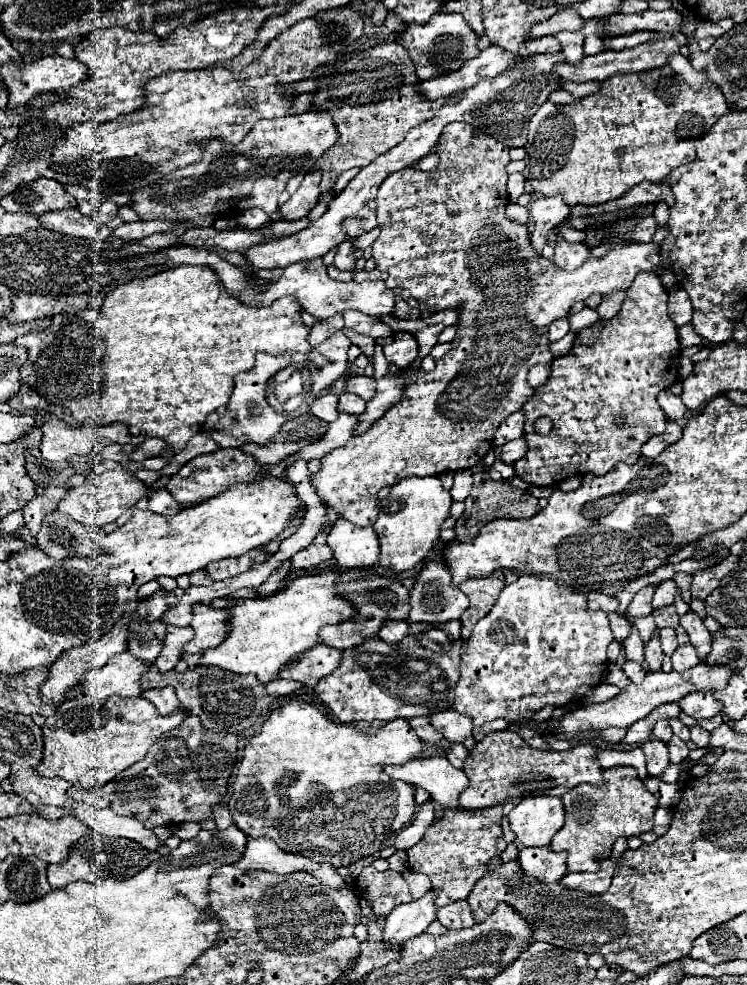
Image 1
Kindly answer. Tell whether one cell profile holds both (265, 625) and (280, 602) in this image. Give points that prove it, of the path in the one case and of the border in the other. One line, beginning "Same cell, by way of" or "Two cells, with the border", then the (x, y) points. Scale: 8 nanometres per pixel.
Same cell, by way of (279, 617)

